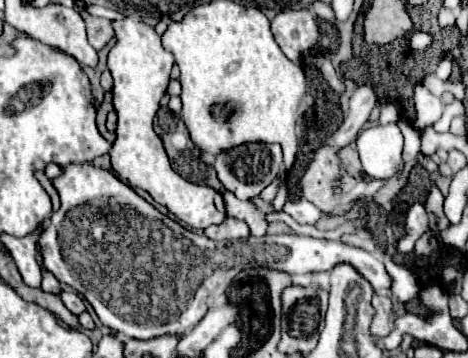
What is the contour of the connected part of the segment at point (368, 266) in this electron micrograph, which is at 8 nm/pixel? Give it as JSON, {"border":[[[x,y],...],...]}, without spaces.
{"border":[[[91,161],[67,163],[63,165],[61,175],[51,181],[59,193],[61,207],[53,213],[47,229],[39,237],[45,269],[51,271],[61,283],[83,295],[93,305],[103,325],[133,339],[187,333],[205,317],[213,305],[211,301],[225,293],[235,275],[247,267],[269,265],[269,269],[281,269],[285,273],[299,275],[307,271],[329,271],[333,265],[337,265],[337,261],[349,261],[375,289],[391,287],[391,275],[387,273],[381,259],[341,241],[313,239],[303,235],[263,235],[247,237],[245,241],[211,241],[203,233],[193,233],[167,215],[159,213],[111,171],[95,167]]]}

